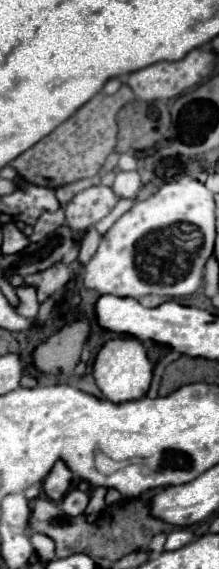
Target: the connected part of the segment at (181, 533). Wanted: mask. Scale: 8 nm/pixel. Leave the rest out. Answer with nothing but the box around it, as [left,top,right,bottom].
[164,529,194,551]

